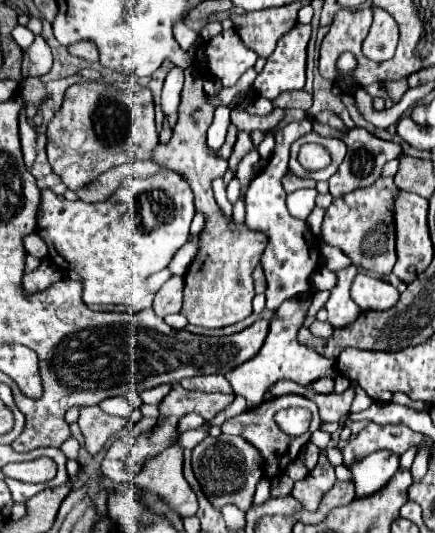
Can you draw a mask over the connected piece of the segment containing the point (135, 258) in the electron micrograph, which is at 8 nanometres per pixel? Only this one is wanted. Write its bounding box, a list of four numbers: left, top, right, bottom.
[38,170,194,306]

